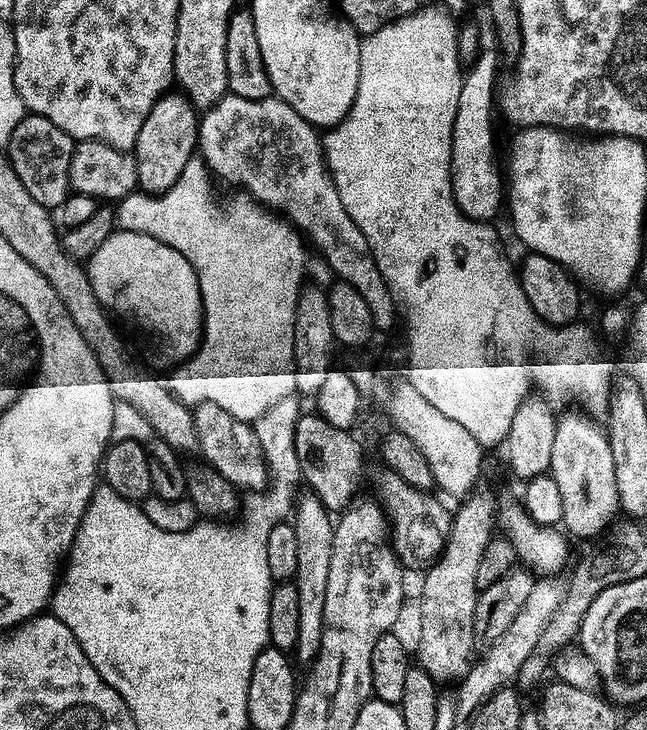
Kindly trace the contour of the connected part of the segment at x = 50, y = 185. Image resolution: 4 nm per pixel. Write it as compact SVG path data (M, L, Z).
M25 114L22 122L14 126L14 134L8 139L6 155L12 163L14 174L26 186L30 198L43 208L54 210L62 206L62 202L70 194L70 158L74 154L76 144L66 130L58 130L50 118L35 114Z

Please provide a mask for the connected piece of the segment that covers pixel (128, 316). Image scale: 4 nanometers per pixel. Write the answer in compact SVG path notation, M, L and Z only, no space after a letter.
M114 230L106 238L106 242L102 242L102 246L98 246L98 250L94 250L92 257L86 261L86 271L100 305L113 317L121 316L122 319L129 320L142 335L148 336L149 342L160 348L161 358L169 360L169 365L179 365L195 354L202 339L204 304L200 301L196 271L186 257L178 254L178 250L146 234Z

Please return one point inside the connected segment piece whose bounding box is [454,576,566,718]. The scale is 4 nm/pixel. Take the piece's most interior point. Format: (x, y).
(498, 668)

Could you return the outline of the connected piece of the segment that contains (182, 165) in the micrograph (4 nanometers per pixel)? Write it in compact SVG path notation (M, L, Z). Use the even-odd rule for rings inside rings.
M172 90L160 97L153 106L142 130L138 130L138 142L134 149L138 166L139 191L159 194L170 190L178 182L178 174L186 170L186 162L194 158L198 148L198 112L187 96Z

